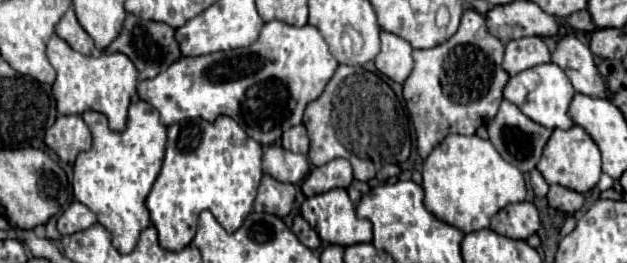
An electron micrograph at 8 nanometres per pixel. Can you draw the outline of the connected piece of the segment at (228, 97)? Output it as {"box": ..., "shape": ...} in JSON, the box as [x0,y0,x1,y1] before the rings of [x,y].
{"box":[138,20,338,146],"shape":[[[272,20],[264,24],[260,38],[254,44],[228,52],[212,52],[204,56],[182,58],[176,64],[172,64],[172,68],[160,72],[160,76],[152,80],[142,80],[138,84],[138,94],[144,102],[152,104],[160,112],[160,122],[164,126],[170,126],[184,118],[216,120],[216,116],[232,116],[248,132],[248,136],[252,136],[262,146],[270,146],[282,136],[284,124],[294,126],[302,122],[306,104],[320,96],[320,92],[332,78],[336,66],[338,62],[332,58],[318,28],[310,24],[298,28],[280,20]]]}

